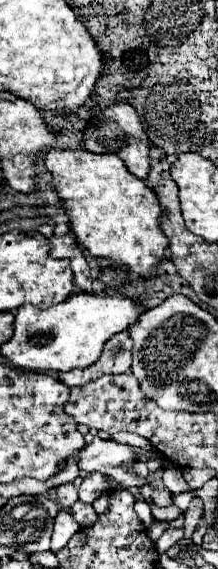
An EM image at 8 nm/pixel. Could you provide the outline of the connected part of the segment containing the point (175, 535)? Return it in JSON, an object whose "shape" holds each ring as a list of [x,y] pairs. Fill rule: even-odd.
{"shape":[[[169,525],[169,527],[165,529],[165,533],[159,537],[159,541],[155,543],[155,547],[157,547],[159,553],[163,553],[163,551],[167,551],[171,545],[175,545],[181,537],[183,537],[183,529]]]}

